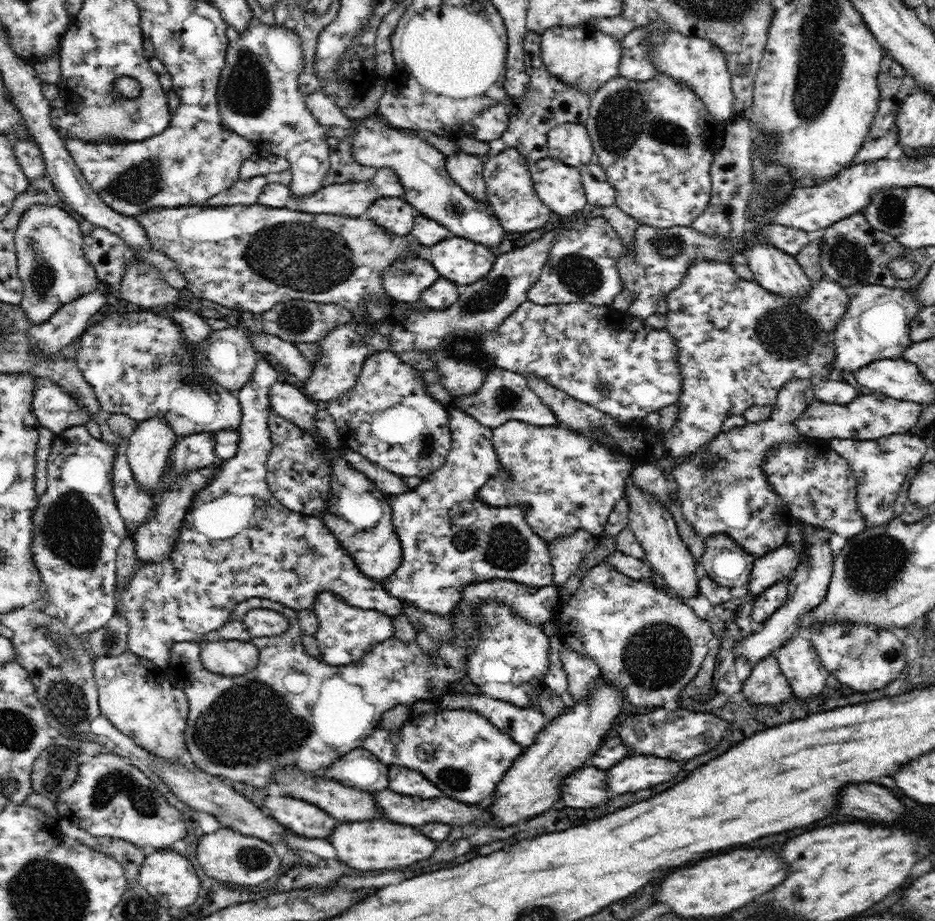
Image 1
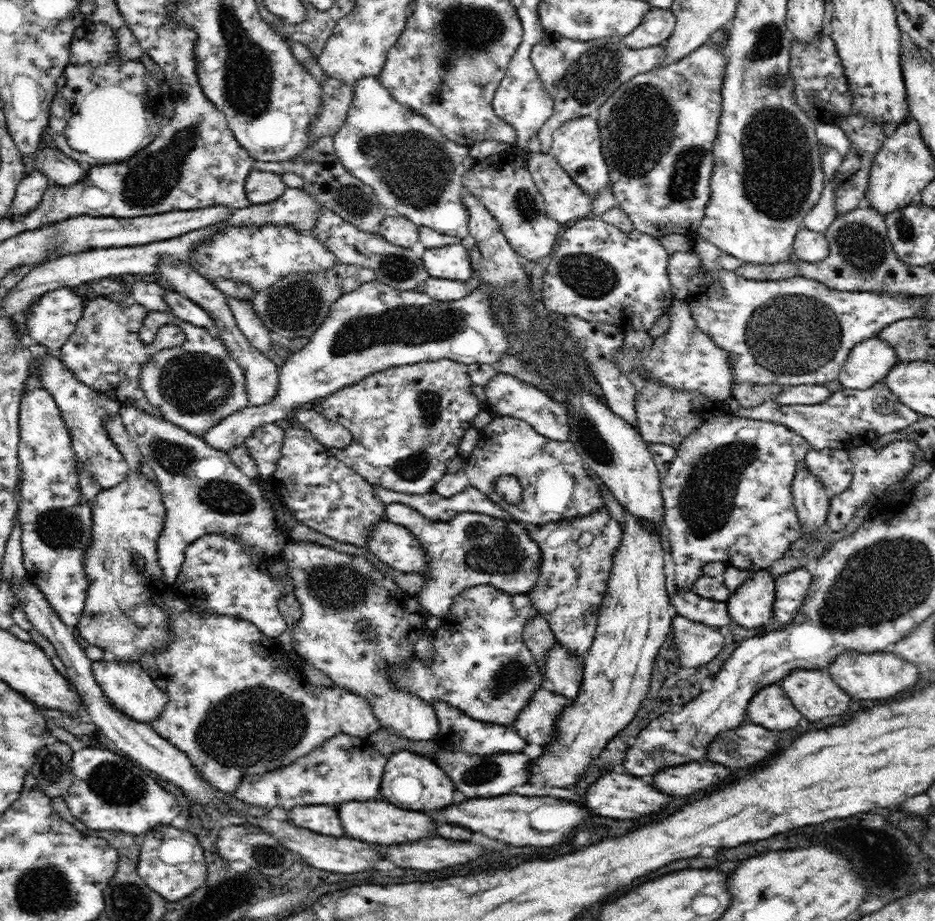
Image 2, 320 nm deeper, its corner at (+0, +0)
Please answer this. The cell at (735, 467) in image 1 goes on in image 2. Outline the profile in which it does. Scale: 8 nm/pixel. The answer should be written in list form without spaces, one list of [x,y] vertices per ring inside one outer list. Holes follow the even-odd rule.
[[[722,415],[712,421],[703,423],[693,434],[690,434],[682,445],[678,446],[676,455],[672,459],[666,478],[661,479],[661,489],[663,498],[663,520],[668,527],[670,534],[671,556],[675,562],[675,586],[677,590],[693,590],[694,582],[703,575],[702,568],[708,562],[722,561],[726,566],[744,568],[750,572],[758,571],[769,567],[775,560],[782,558],[784,553],[796,540],[803,536],[802,525],[798,521],[798,511],[793,503],[792,485],[796,476],[798,462],[804,459],[811,446],[800,435],[786,429],[782,425],[768,421],[758,421],[754,419],[744,419],[738,416]]]

